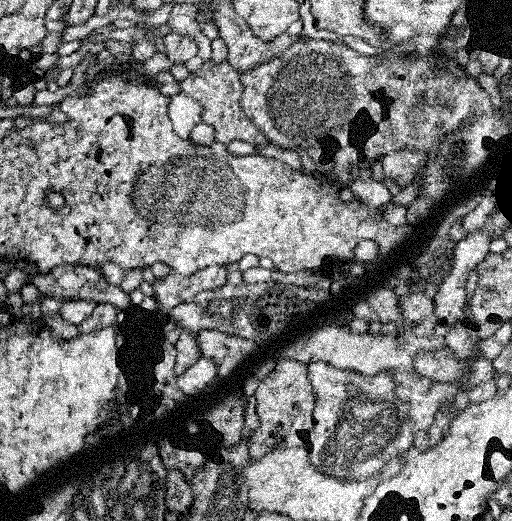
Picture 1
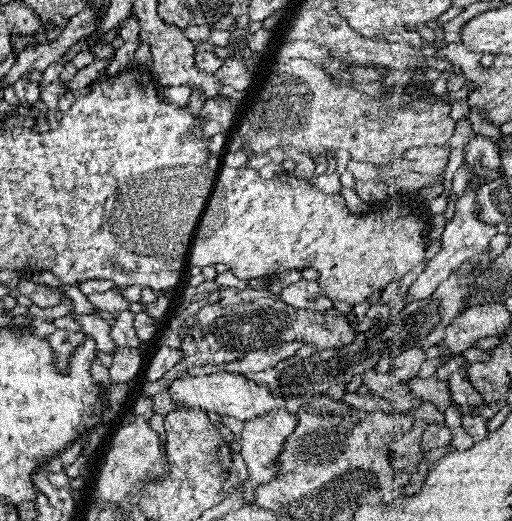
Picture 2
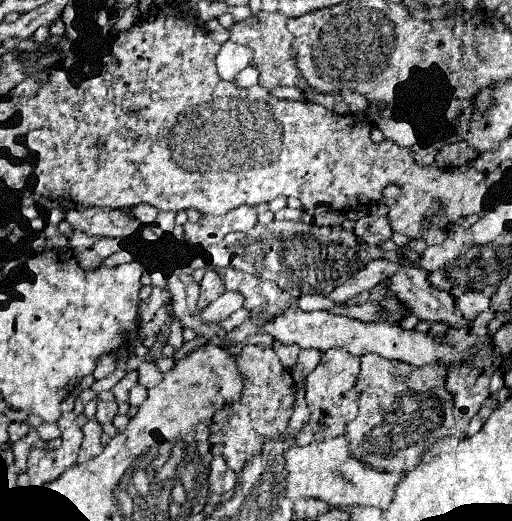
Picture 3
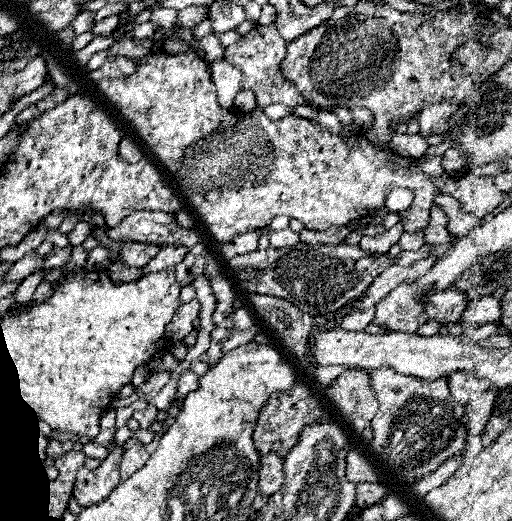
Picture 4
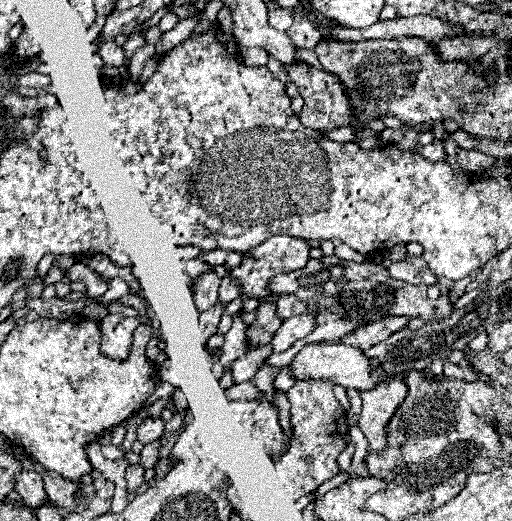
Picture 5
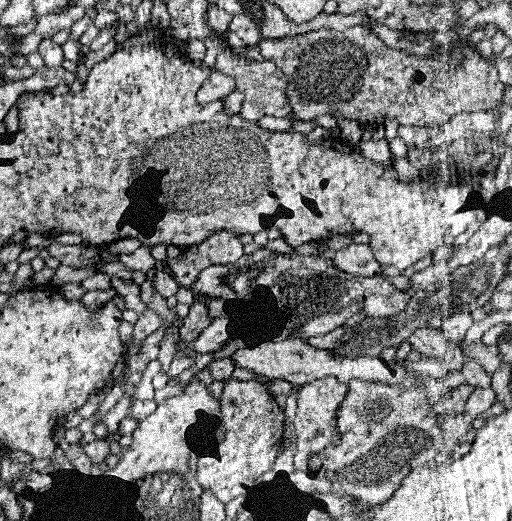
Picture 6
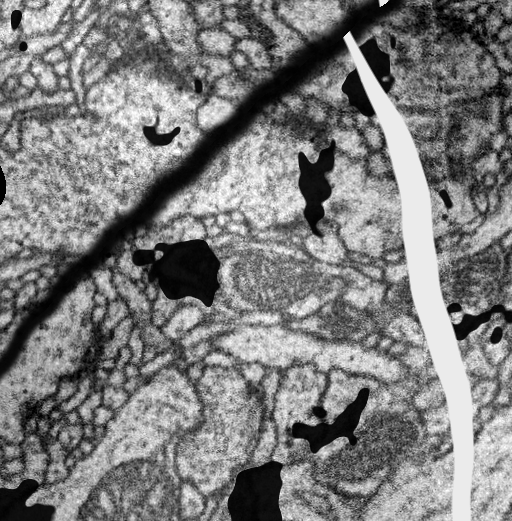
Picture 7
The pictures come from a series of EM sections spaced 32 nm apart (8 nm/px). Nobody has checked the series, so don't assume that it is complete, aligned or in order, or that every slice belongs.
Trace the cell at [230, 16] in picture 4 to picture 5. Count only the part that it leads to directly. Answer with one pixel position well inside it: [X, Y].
[281, 20]

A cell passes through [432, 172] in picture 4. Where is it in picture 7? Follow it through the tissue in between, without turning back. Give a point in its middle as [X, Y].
[379, 169]

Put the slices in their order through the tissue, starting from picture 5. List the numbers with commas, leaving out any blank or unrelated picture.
5, 2, 6, 7, 3, 1, 4

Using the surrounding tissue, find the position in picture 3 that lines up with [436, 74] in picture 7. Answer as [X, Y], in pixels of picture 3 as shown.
[466, 67]

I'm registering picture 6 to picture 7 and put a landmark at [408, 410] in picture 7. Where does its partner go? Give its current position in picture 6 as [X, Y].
[426, 416]

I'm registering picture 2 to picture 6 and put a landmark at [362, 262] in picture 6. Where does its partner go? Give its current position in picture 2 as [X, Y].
[310, 296]

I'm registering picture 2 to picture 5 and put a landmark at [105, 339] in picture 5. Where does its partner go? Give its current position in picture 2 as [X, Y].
[52, 355]

